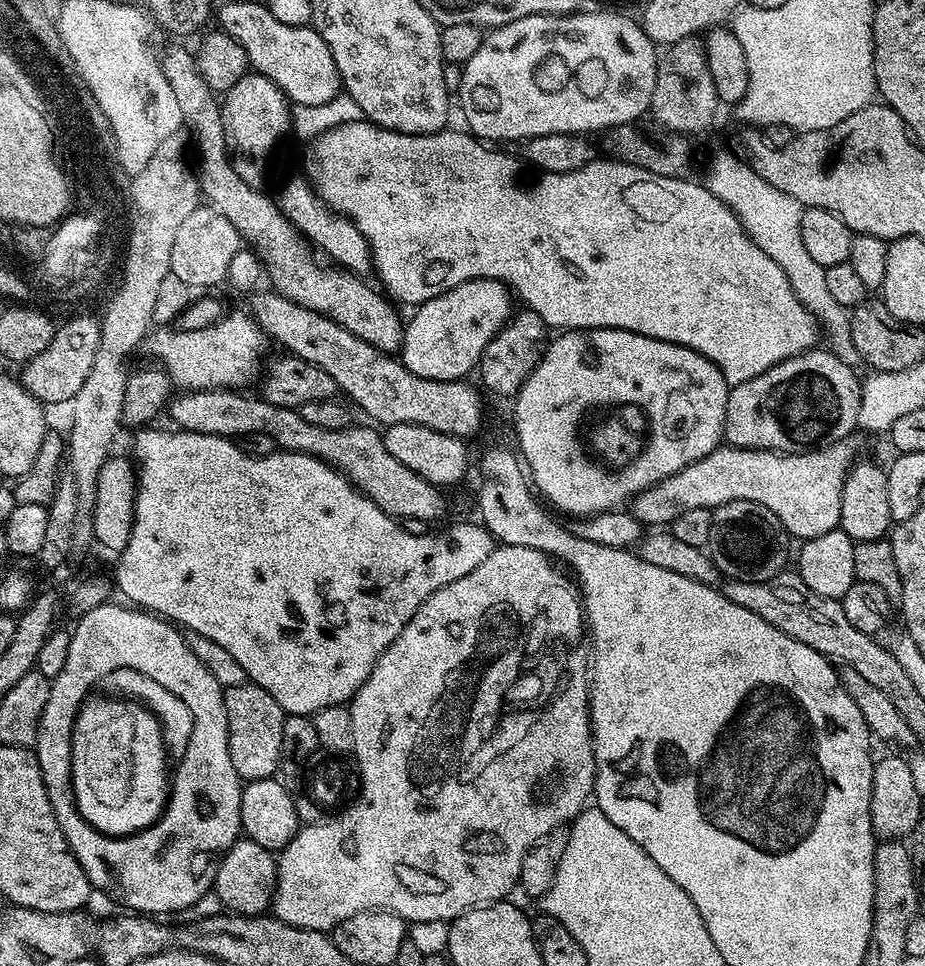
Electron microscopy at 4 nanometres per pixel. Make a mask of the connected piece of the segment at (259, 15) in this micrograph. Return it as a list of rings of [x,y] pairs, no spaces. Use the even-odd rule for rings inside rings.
[[[262,2],[221,3],[218,20],[219,16],[219,27],[243,46],[251,69],[270,78],[293,105],[322,106],[341,95],[342,85],[334,56],[314,28],[283,25]]]

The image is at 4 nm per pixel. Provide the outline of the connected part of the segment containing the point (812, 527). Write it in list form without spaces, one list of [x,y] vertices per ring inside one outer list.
[[[850,435],[825,448],[789,453],[721,446],[706,454],[706,458],[712,458],[710,462],[718,466],[712,476],[742,476],[742,482],[748,482],[746,502],[766,506],[766,510],[778,514],[778,522],[782,522],[789,536],[809,540],[840,527],[842,486],[857,459],[856,439]]]

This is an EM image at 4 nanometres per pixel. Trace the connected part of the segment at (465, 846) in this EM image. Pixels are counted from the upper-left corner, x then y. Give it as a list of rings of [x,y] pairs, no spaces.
[[[507,542],[501,543],[501,545],[501,548],[500,545],[493,547],[490,558],[486,558],[486,562],[481,562],[478,566],[474,566],[474,570],[470,570],[470,574],[462,574],[462,578],[458,578],[454,582],[442,586],[434,594],[430,594],[430,598],[426,598],[426,602],[422,602],[422,606],[416,611],[414,618],[410,618],[410,622],[406,622],[406,626],[400,631],[398,638],[394,638],[394,642],[380,655],[378,662],[374,666],[374,670],[368,675],[368,681],[365,682],[365,684],[357,690],[356,695],[352,697],[350,701],[352,717],[354,718],[354,746],[352,747],[352,752],[354,753],[354,757],[356,756],[357,761],[355,760],[355,763],[358,765],[358,796],[360,792],[360,800],[353,799],[351,803],[343,809],[345,812],[342,813],[341,816],[333,815],[331,818],[321,819],[318,824],[303,825],[300,831],[296,833],[294,839],[279,852],[276,862],[276,890],[272,893],[272,903],[270,905],[271,915],[275,917],[275,919],[286,922],[295,928],[305,928],[306,930],[314,930],[315,932],[322,932],[325,934],[331,933],[336,925],[341,924],[342,921],[346,918],[350,918],[354,913],[366,912],[369,910],[393,912],[394,915],[403,918],[405,922],[434,922],[435,920],[451,922],[455,920],[457,916],[462,915],[463,912],[467,912],[469,908],[479,908],[481,904],[495,904],[503,901],[505,897],[507,897],[504,895],[506,895],[512,887],[514,889],[517,887],[520,871],[522,870],[522,858],[526,858],[530,846],[534,846],[538,842],[538,838],[550,834],[550,830],[571,825],[572,821],[584,811],[586,805],[593,799],[594,789],[596,787],[596,754],[594,752],[594,746],[592,745],[592,718],[588,706],[590,688],[587,683],[582,686],[573,686],[563,693],[563,703],[565,705],[568,703],[570,707],[576,708],[576,712],[570,713],[569,716],[562,717],[561,720],[553,719],[551,721],[551,724],[553,723],[552,728],[548,728],[549,726],[542,726],[542,724],[538,722],[506,722],[504,727],[500,728],[498,726],[497,711],[500,695],[509,684],[509,680],[512,680],[512,676],[516,674],[516,665],[519,659],[521,659],[522,651],[525,650],[519,638],[518,632],[520,628],[517,621],[521,620],[522,616],[528,614],[533,596],[538,595],[546,586],[553,585],[555,576],[558,573],[555,567],[552,568],[553,561],[549,559],[545,553],[539,552],[536,548],[518,546],[517,544],[510,544]]]

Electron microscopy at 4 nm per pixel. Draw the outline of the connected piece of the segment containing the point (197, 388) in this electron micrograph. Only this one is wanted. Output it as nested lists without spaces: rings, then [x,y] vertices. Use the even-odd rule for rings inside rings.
[[[228,314],[208,328],[193,332],[180,330],[176,334],[162,364],[177,389],[190,392],[201,392],[204,388],[244,390],[247,384],[257,383],[258,373],[266,360],[266,337],[251,315]]]

